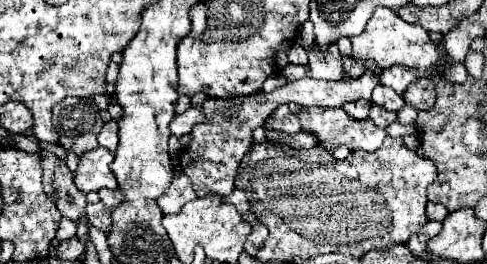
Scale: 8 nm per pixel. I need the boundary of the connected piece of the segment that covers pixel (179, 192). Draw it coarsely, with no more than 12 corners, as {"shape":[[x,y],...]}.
{"shape":[[185,173],[157,199],[163,215],[181,211],[197,195]]}

